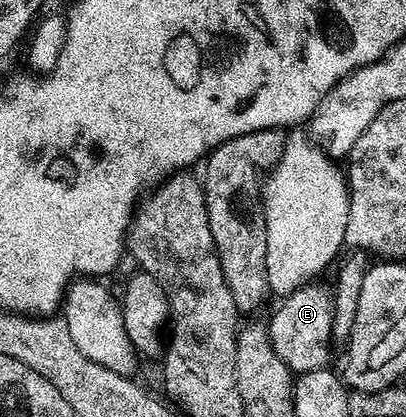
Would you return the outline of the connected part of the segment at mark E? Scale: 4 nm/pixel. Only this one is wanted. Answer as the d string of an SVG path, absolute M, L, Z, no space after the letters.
M320 282L303 284L297 290L278 301L279 309L272 314L267 324L269 338L273 342L273 350L277 350L277 358L285 362L292 373L315 372L319 368L330 365L333 343L334 302L332 289Z

